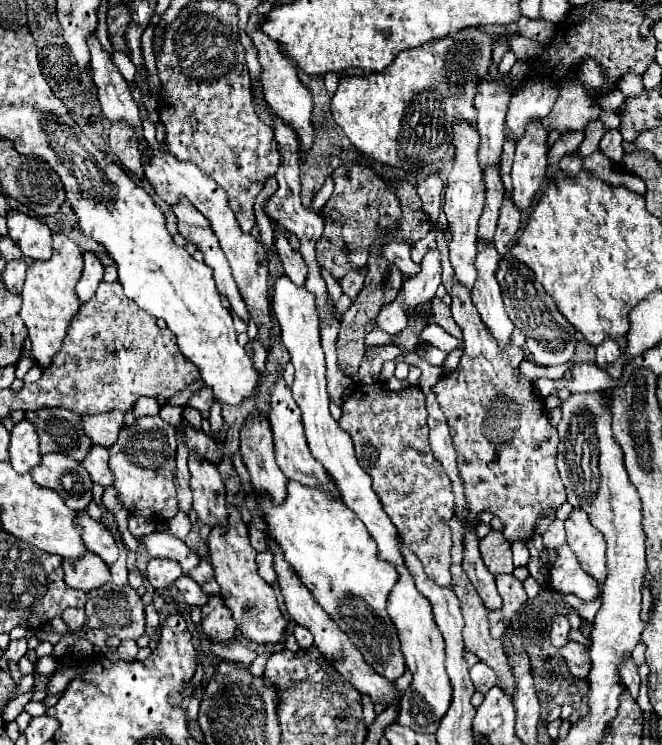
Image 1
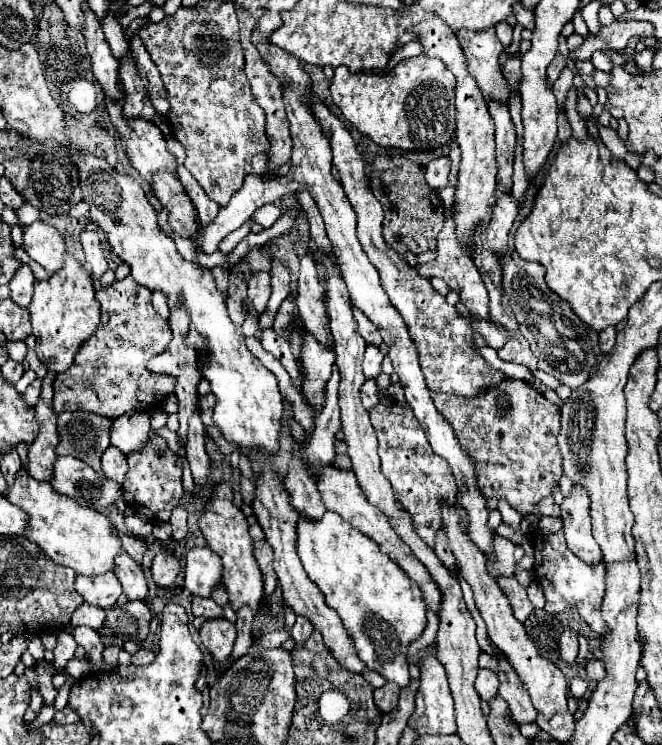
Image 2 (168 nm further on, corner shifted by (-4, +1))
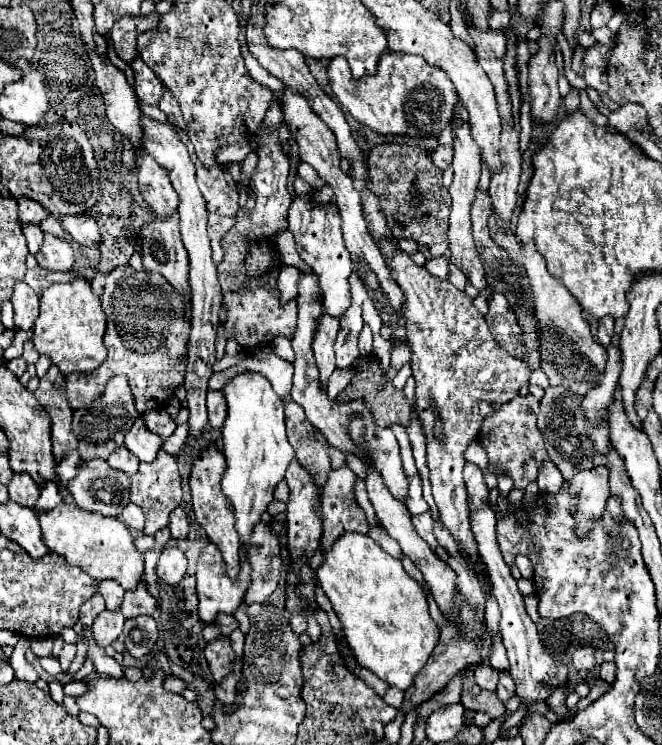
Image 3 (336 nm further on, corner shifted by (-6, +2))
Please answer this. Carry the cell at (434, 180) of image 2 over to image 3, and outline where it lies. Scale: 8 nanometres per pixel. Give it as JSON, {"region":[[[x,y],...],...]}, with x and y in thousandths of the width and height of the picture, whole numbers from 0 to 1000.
{"region":[[[665,193],[656,204],[653,204],[653,217],[662,223],[662,226],[677,226],[683,220],[683,196],[674,196],[674,193]]]}

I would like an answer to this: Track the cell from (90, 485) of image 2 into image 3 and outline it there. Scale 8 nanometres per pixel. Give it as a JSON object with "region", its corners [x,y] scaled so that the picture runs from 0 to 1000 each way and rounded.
{"region":[[[142,615],[121,626],[121,636],[103,647],[112,674],[133,687],[178,693],[196,677],[196,642],[163,626],[160,617]]]}

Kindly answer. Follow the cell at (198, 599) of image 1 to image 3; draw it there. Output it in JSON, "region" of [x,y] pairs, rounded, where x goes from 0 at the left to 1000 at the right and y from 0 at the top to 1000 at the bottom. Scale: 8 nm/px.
{"region":[[[332,824],[329,832],[326,832],[326,840],[335,846],[338,854],[347,854],[356,843],[360,843],[360,832],[353,827],[344,827],[344,824]]]}

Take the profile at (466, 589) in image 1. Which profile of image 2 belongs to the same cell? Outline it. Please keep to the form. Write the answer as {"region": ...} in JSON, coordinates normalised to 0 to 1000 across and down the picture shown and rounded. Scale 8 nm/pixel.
{"region":[[[749,879],[749,885],[752,885],[752,893],[755,893],[755,901],[752,901],[755,928],[752,928],[752,933],[767,944],[770,960],[776,962],[776,968],[782,973],[807,968],[810,965],[810,954],[807,954],[807,946],[804,946],[798,930],[789,922],[789,914],[776,903],[776,898],[767,890],[764,882]]]}

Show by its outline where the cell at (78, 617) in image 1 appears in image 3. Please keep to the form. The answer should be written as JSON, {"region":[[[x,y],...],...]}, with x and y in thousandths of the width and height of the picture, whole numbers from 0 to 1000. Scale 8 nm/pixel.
{"region":[[[145,795],[124,816],[121,816],[121,835],[127,840],[139,840],[142,830],[157,819],[157,803]]]}

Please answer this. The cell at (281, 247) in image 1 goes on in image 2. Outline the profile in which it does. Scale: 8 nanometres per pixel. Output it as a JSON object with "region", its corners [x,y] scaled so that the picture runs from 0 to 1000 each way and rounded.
{"region":[[[468,342],[453,345],[453,372],[450,372],[450,399],[447,399],[447,412],[456,423],[459,439],[483,458],[483,460],[498,460],[498,439],[495,439],[495,426],[492,415],[486,407],[486,383],[480,380],[480,369],[474,361],[474,350]]]}

